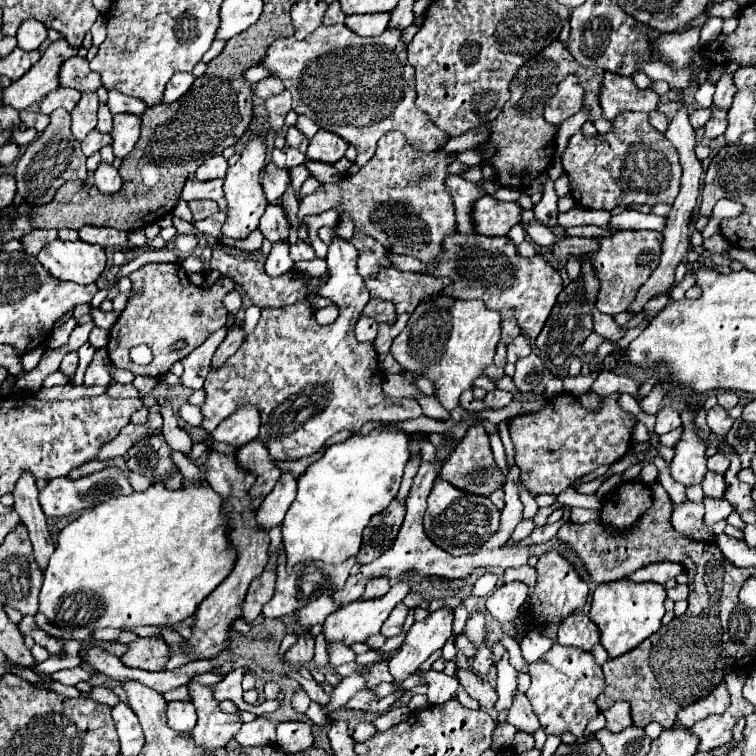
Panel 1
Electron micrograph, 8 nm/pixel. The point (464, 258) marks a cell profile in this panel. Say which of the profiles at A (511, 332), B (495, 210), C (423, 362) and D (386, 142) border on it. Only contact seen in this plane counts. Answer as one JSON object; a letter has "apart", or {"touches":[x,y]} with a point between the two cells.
{"A":{"touches":[517,322]},"B":{"touches":[490,236]},"C":{"touches":[472,299]},"D":{"touches":[442,248]}}

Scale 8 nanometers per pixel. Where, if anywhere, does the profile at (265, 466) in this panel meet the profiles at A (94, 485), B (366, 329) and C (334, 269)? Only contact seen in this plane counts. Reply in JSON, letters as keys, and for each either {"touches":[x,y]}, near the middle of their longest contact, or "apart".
{"A":"apart","B":"apart","C":{"touches":[267,448]}}

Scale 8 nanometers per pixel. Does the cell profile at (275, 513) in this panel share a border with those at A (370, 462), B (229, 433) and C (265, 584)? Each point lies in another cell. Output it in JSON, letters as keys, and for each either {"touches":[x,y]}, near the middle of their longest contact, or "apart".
{"A":{"touches":[291,502]},"B":"apart","C":"apart"}

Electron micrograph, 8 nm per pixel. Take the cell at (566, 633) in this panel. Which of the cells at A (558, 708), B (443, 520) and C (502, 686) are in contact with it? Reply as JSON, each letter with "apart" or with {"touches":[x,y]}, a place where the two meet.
{"A":{"touches":[572,646]},"B":"apart","C":"apart"}

